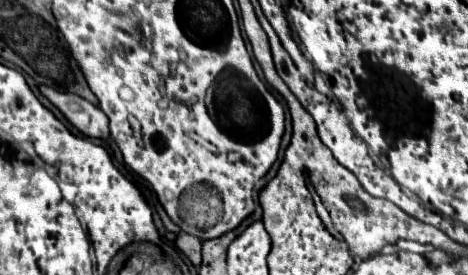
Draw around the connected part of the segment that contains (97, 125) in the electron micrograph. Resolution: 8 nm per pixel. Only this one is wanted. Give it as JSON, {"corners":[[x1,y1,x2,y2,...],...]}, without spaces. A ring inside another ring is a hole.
{"corners":[[40,87,40,91,68,117,68,121,78,127,88,137,106,139,108,131,108,117,100,107,94,107,86,99,72,95,72,93,58,93,50,87]]}

